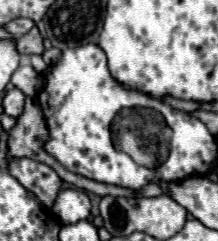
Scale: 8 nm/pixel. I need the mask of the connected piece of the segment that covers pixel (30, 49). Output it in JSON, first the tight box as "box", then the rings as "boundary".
{"box":[16,27,44,55],"boundary":[[[36,27],[30,33],[26,33],[20,39],[16,39],[16,51],[20,55],[42,55],[44,53],[42,37],[40,37],[40,33],[38,33]]]}

